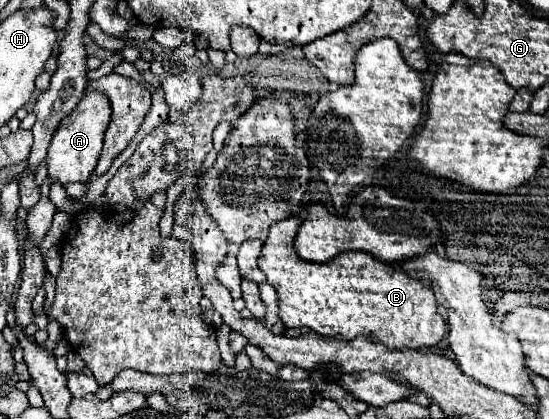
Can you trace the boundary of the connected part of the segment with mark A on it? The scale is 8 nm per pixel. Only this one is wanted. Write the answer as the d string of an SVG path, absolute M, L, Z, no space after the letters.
M88 91L82 95L82 99L74 107L74 111L60 121L60 125L52 137L52 143L48 147L50 179L58 179L66 187L68 183L74 183L74 181L84 183L92 175L92 171L98 163L100 151L102 151L102 139L104 139L104 131L110 123L110 115L112 115L112 107L110 107L108 97L102 91Z

